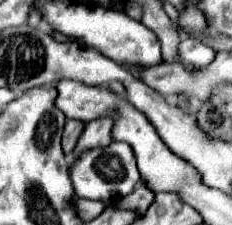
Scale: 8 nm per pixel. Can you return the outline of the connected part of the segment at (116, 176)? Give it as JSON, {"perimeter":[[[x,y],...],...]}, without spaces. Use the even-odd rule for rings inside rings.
{"perimeter":[[[111,142],[107,148],[87,150],[79,156],[79,160],[71,166],[71,180],[75,194],[87,200],[101,200],[103,204],[111,204],[113,200],[121,200],[123,196],[131,194],[141,180],[135,156],[129,144],[125,142]]]}

